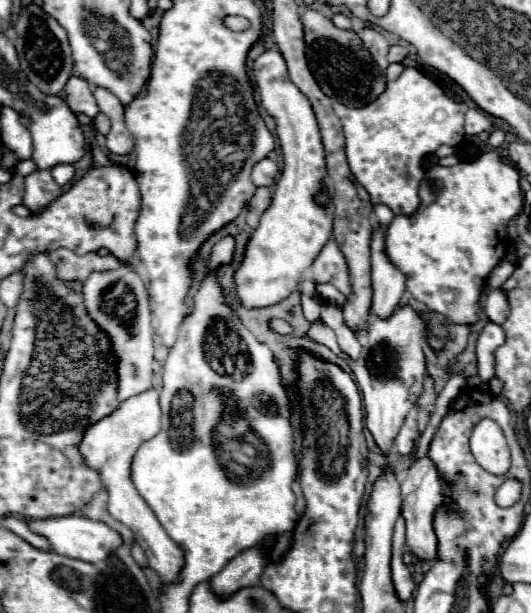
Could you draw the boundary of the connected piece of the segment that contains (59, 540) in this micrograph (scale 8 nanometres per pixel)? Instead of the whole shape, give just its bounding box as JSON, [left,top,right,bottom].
[26,516,124,564]

